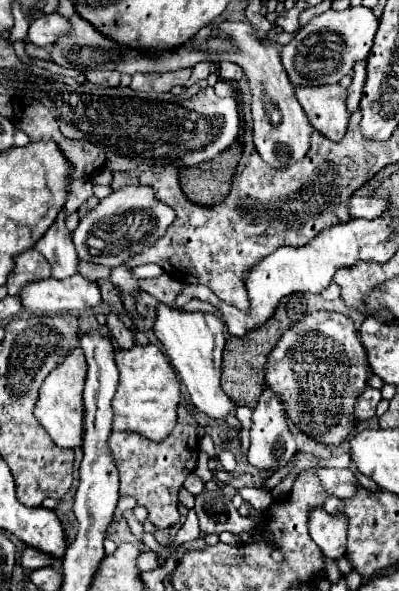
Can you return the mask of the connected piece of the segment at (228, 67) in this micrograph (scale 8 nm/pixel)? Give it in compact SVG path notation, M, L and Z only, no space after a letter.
M221 63L219 65L219 79L229 81L229 83L237 83L243 79L243 71L235 63Z

